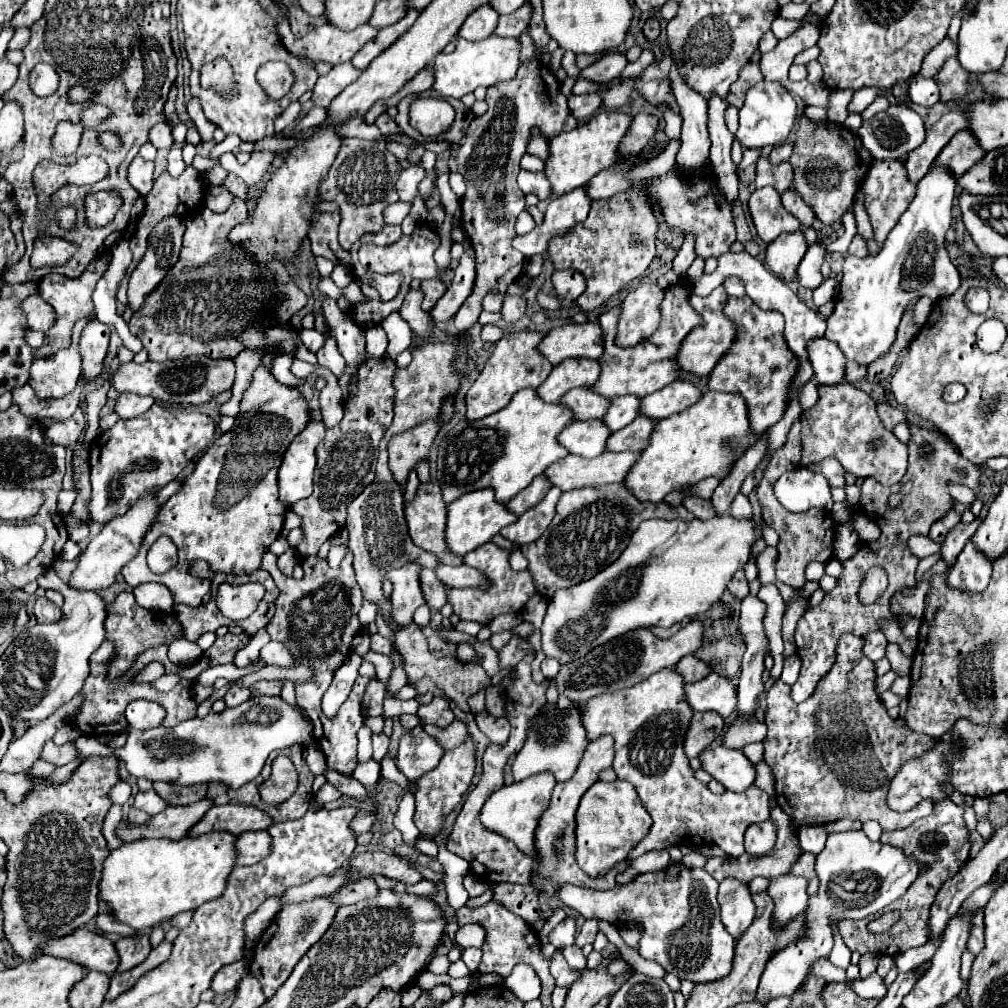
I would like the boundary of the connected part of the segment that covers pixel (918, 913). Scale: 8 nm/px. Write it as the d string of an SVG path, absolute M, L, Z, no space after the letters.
M950 798L938 800L934 806L934 812L922 820L916 820L914 824L910 824L908 828L902 830L894 830L894 832L882 832L880 842L884 844L892 844L892 846L900 846L904 852L908 852L908 856L914 856L916 860L920 860L922 864L926 864L926 870L922 872L920 880L916 880L916 884L912 884L912 888L908 888L908 892L900 898L888 905L884 912L892 910L900 910L900 920L884 934L870 934L866 930L866 924L871 920L852 920L844 918L838 922L840 934L844 938L844 944L848 948L852 948L854 952L866 954L866 952L874 952L874 954L900 954L906 952L910 948L918 948L924 946L930 938L930 906L936 898L936 892L942 888L942 884L952 878L956 872L960 872L960 868L966 864L968 854L970 854L970 840L968 840L968 828L964 824L964 808L954 804Z

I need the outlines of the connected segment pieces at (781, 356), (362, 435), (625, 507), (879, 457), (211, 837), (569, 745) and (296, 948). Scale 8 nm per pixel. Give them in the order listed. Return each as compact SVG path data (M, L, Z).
M746 296L728 298L724 312L730 320L736 320L738 336L728 356L724 356L724 360L720 360L720 364L716 364L716 368L712 370L708 388L742 394L748 400L752 430L756 434L762 434L784 416L788 406L788 392L798 374L800 362L784 340L784 318L780 316L780 312L762 310Z
M390 358L366 360L360 366L358 396L344 404L344 418L338 426L326 430L326 438L316 448L316 474L314 492L292 506L292 510L302 516L304 542L296 548L302 556L316 554L320 546L336 532L346 526L348 504L374 480L374 466L378 456L378 444L394 418L394 374L396 364Z
M624 482L564 492L560 496L556 514L558 516L554 516L552 524L536 542L524 544L520 548L528 560L530 576L544 598L552 598L556 590L570 588L582 580L588 580L616 562L622 550L628 546L634 530L640 526L642 518L682 518L686 522L694 518L694 514L684 506L670 506L666 502L660 502L658 506L640 504L640 500Z
M852 384L840 388L818 386L820 398L814 408L804 410L802 422L802 466L836 458L846 472L858 478L876 478L884 486L898 484L908 466L908 448L890 430L884 428L876 412L876 402Z
M208 832L202 836L184 836L180 840L170 838L144 838L122 844L118 850L110 852L104 860L102 880L100 880L100 902L110 908L110 912L120 920L132 926L134 930L150 930L154 924L172 918L184 910L198 908L208 900L222 896L228 886L228 878L236 866L236 834L232 832Z
M548 704L530 720L526 742L524 742L522 750L516 754L514 764L512 764L512 772L514 772L516 782L524 780L524 778L528 778L532 774L544 772L544 770L554 772L556 780L562 782L562 780L568 780L576 772L576 768L578 768L580 760L582 760L582 754L584 754L584 750L588 746L580 706L582 704L572 704L570 708L560 710L558 706Z
M316 898L312 902L286 906L284 910L280 910L276 914L276 918L268 926L268 930L262 934L262 940L258 940L258 944L254 948L254 960L250 964L250 972L260 980L266 998L272 998L276 994L276 990L292 974L296 962L328 930L328 924L332 924L332 920L334 920L336 908L338 906L332 906L328 902L328 898Z

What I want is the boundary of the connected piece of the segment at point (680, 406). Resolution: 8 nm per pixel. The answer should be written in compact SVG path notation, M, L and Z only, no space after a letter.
M676 380L664 386L660 392L642 398L640 414L646 414L652 420L662 420L672 414L684 412L702 398L702 392L686 380Z

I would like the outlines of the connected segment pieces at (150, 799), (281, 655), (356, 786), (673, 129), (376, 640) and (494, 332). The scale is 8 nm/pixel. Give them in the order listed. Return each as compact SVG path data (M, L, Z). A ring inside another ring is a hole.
M146 790L146 792L138 792L134 796L134 806L138 810L144 810L154 816L166 808L166 802L156 794L156 790Z
M268 642L262 650L260 650L260 658L266 664L274 664L274 666L282 666L282 668L292 668L294 660L290 656L290 652L284 648L284 644L280 642Z
M328 770L326 772L326 780L330 782L330 784L334 784L334 786L338 786L338 790L344 794L344 796L352 796L354 800L366 800L366 790L364 790L364 786L358 782L358 780L354 780L354 778L346 778L344 774L340 774L340 772L336 772L336 770Z
M660 106L660 110L662 110L664 122L666 122L666 128L664 128L666 136L670 140L678 140L680 142L680 132L682 132L682 120L680 120L680 116L674 114L674 112L668 112L668 108L662 108L662 106Z
M374 632L372 634L372 644L370 644L370 648L374 650L374 652L380 652L380 654L392 654L394 650L396 650L396 646L388 640L388 638L384 638L384 636L380 636L378 632Z
M485 325L481 330L481 338L483 341L496 343L505 336L503 330L494 325Z

